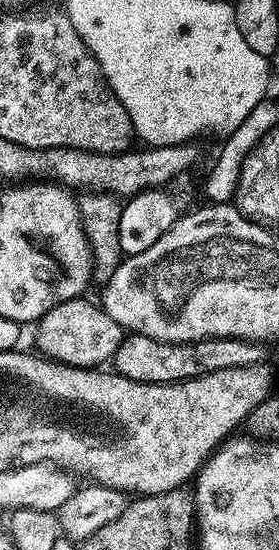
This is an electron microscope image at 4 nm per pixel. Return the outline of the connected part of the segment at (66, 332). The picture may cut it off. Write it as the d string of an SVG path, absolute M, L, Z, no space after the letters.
M82 297L55 305L36 324L37 347L42 356L66 363L69 367L100 368L112 360L127 334L125 328L111 321L111 317L100 306L88 303Z

